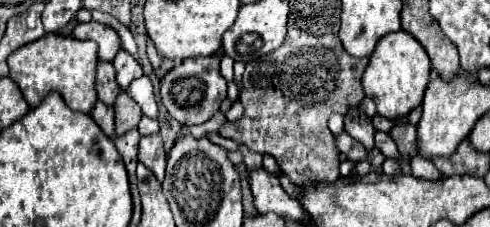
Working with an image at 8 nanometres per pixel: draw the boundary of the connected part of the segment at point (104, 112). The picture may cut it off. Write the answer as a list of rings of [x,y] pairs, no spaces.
[[[96,102],[90,116],[102,128],[102,132],[106,132],[110,138],[114,136],[114,108],[112,106],[106,106],[104,102]]]

